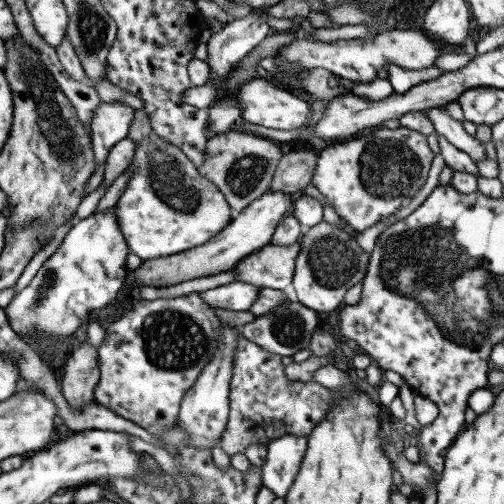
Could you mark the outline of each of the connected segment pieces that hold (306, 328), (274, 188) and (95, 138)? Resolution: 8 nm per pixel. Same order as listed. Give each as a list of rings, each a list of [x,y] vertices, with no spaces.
[[[289,299],[282,306],[274,306],[272,310],[268,310],[266,314],[255,317],[251,323],[242,325],[240,330],[244,338],[248,338],[250,342],[258,344],[260,348],[278,354],[280,356],[293,356],[300,350],[307,349],[310,346],[312,335],[317,330],[318,314],[316,310],[304,306],[297,299]]]
[[[306,148],[283,155],[274,172],[269,191],[298,196],[313,180],[317,156],[317,152],[309,152]]]
[[[100,100],[92,118],[91,146],[95,164],[99,167],[107,160],[109,151],[128,135],[134,108],[124,102]]]

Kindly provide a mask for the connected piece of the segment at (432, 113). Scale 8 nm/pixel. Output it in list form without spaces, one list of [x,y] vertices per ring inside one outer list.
[[[430,107],[425,111],[428,112],[428,118],[434,125],[437,135],[444,136],[457,149],[470,155],[474,162],[487,156],[484,144],[467,134],[462,127],[462,121],[450,117],[444,107]]]

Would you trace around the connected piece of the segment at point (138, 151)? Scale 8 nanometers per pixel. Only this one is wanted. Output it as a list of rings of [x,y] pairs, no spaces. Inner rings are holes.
[[[156,136],[154,140],[146,138],[137,141],[130,167],[136,171],[128,180],[126,190],[122,192],[120,200],[115,205],[115,216],[129,250],[142,260],[173,255],[206,244],[210,238],[230,224],[231,207],[222,192],[210,180],[199,174],[198,168],[178,146],[167,142],[166,139]]]

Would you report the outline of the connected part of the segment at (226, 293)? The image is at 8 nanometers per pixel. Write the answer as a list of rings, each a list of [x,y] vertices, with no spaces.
[[[232,282],[214,290],[200,293],[200,297],[212,308],[223,308],[229,311],[250,310],[261,288],[246,282]]]

